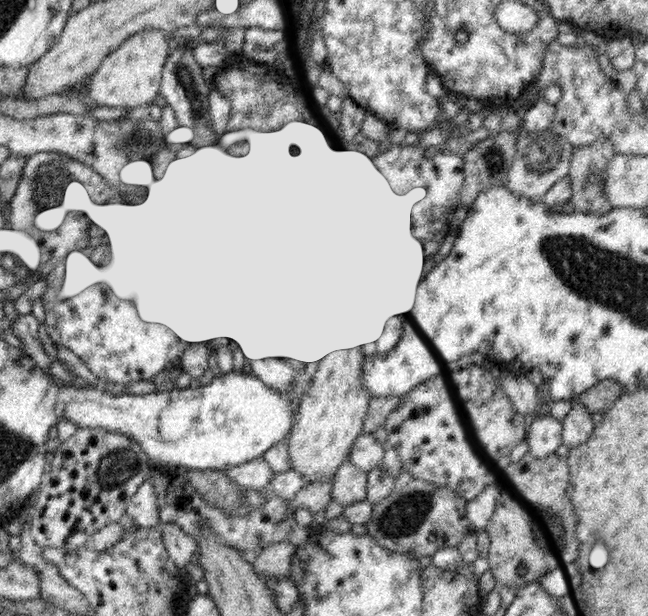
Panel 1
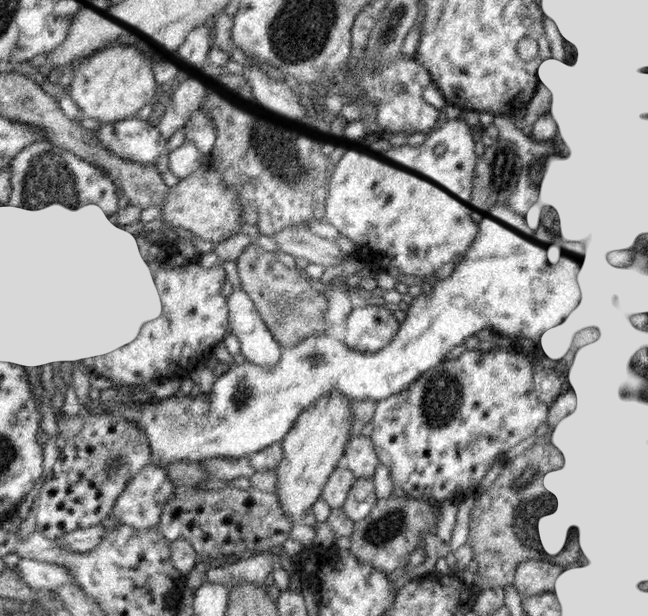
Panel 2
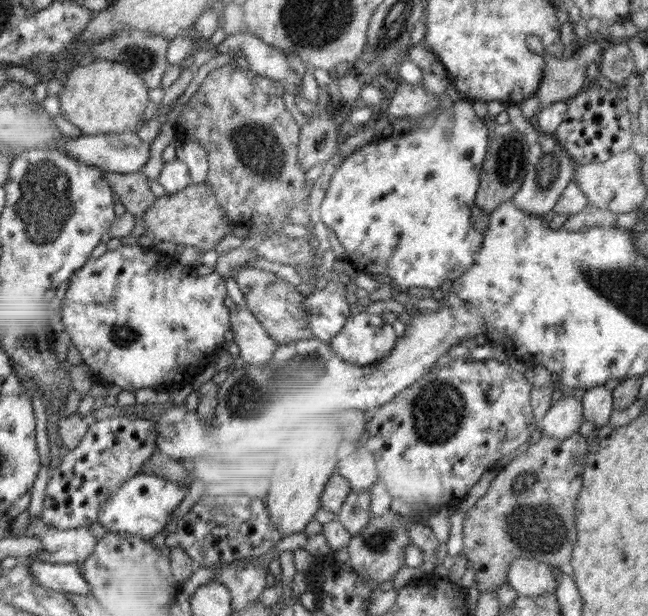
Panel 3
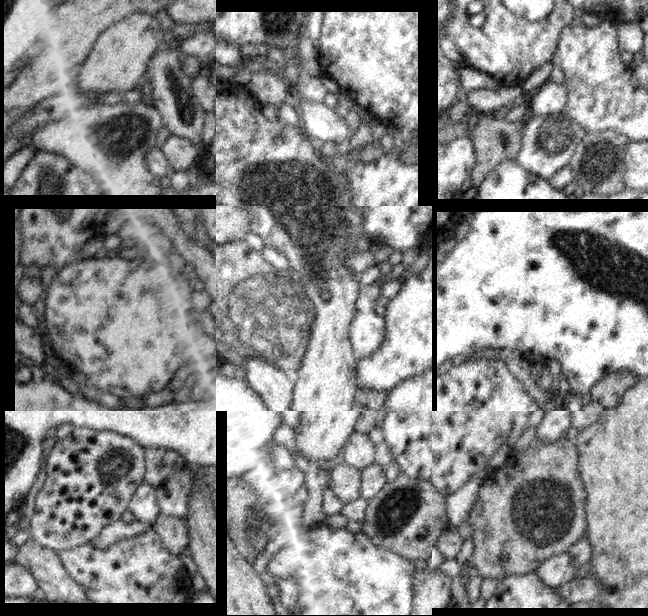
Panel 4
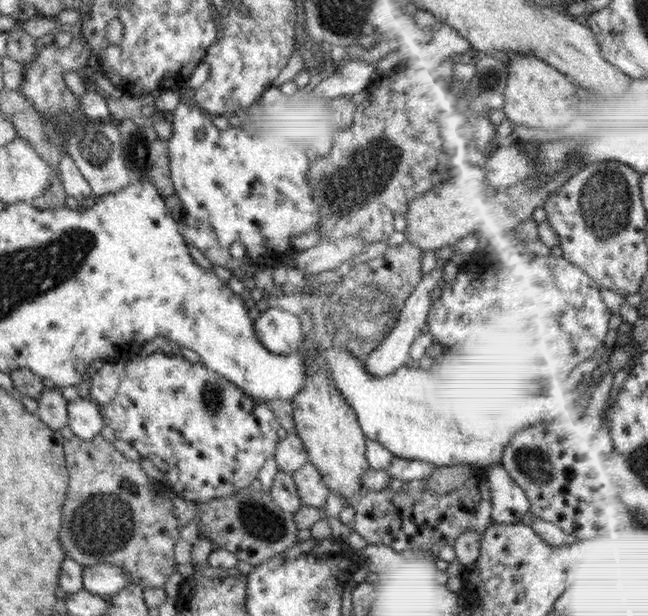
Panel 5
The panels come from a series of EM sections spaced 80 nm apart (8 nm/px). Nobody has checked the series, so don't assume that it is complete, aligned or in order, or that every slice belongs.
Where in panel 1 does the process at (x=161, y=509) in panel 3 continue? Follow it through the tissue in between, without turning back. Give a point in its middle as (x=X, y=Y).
(x=143, y=507)

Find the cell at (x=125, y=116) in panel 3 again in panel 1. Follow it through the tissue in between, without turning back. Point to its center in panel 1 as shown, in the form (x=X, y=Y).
(x=131, y=77)

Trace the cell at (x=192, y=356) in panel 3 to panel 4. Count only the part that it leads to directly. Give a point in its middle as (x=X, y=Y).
(x=114, y=319)

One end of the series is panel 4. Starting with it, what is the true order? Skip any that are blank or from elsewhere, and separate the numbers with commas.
4, 1, 5, 2, 3

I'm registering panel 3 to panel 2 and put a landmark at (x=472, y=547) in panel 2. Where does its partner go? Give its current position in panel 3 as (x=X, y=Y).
(x=469, y=552)

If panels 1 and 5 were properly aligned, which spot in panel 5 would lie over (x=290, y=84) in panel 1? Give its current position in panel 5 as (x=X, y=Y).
(x=373, y=87)

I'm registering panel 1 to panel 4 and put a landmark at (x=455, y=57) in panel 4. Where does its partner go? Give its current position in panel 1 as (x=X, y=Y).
(x=438, y=77)

